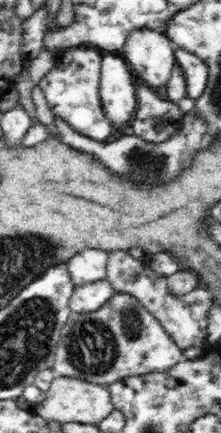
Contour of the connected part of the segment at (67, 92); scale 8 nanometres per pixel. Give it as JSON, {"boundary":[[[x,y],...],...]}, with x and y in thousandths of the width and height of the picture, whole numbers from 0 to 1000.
{"boundary":[[[412,104],[312,109],[267,125],[240,159],[181,189],[240,261],[303,279],[348,305],[452,328],[493,326],[552,307],[552,296],[529,298],[480,270],[448,217],[452,162],[475,127],[475,120]]]}

